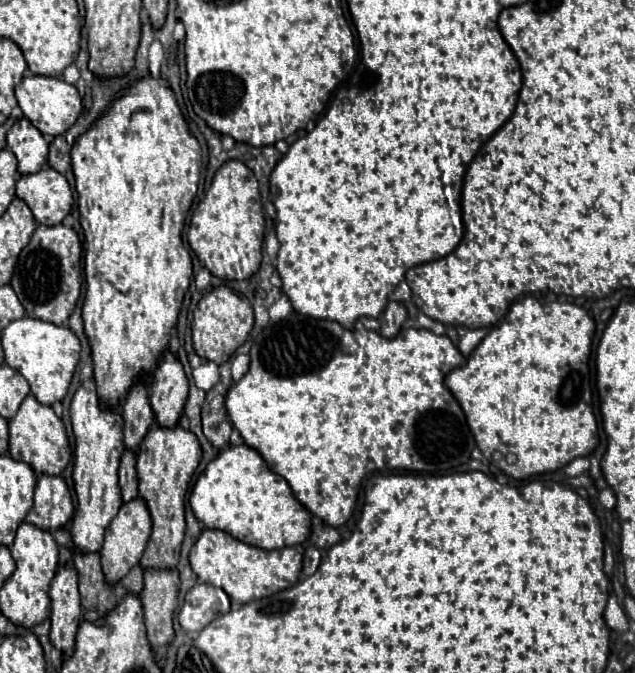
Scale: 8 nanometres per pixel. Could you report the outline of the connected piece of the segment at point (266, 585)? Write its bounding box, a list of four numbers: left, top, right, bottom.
[189,528,301,604]

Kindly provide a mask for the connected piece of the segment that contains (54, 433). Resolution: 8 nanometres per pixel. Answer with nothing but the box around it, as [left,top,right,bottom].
[9,394,71,476]

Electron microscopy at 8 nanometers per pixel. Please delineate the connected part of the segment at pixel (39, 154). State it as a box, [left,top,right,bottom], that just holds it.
[7,118,47,174]

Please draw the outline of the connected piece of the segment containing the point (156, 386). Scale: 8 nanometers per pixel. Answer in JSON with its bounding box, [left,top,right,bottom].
[149,354,187,424]

